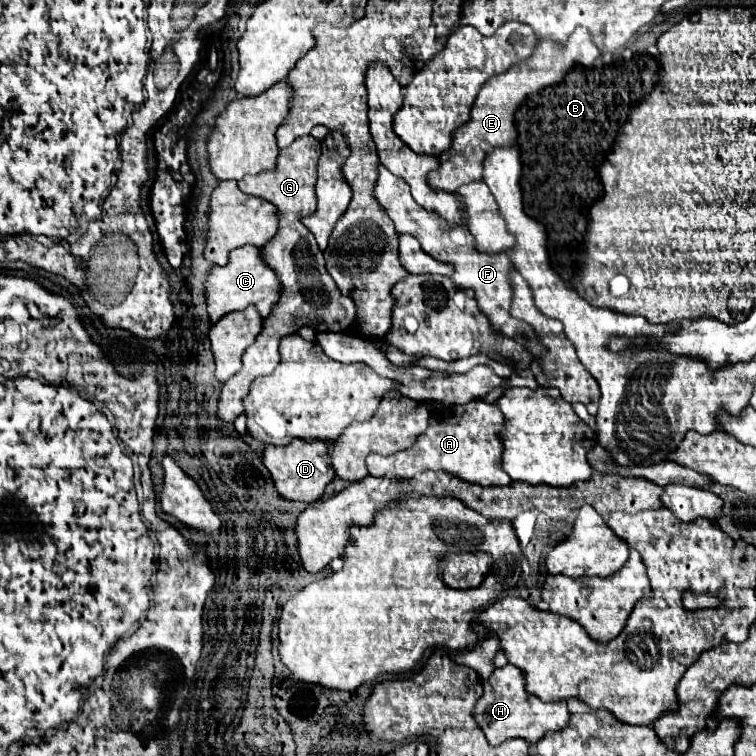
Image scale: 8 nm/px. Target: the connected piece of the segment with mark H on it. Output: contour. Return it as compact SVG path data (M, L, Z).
M516 666L496 668L490 678L482 682L484 694L474 708L474 720L482 728L490 746L498 746L510 738L524 738L528 744L536 744L548 730L562 730L568 722L568 708L564 702L542 702L540 698L524 690L524 674Z

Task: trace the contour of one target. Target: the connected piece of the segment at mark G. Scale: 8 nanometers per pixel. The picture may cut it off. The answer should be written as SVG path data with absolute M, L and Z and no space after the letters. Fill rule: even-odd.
M312 136L296 138L288 148L280 150L276 168L256 176L244 176L238 182L238 188L248 196L258 196L274 204L278 212L278 232L276 236L260 248L264 264L276 272L280 282L280 300L272 306L266 326L286 324L292 330L298 324L314 324L322 330L348 330L354 318L354 302L340 294L338 286L332 282L332 276L324 268L324 256L316 246L310 230L300 222L304 216L316 210L316 162L320 158L320 142Z

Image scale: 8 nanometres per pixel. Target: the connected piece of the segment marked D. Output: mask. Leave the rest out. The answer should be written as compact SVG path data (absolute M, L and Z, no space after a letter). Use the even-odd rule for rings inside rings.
M292 442L288 446L264 446L262 462L270 472L276 492L292 502L316 502L322 498L324 488L332 482L332 466L328 466L330 442Z

